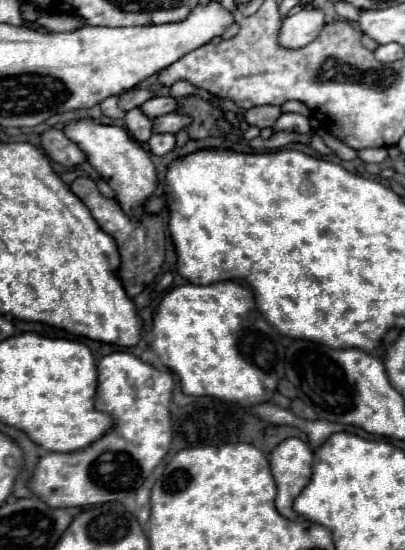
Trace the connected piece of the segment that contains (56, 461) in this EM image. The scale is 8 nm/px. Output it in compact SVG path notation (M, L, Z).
M128 352L104 356L98 362L96 408L112 414L114 428L84 450L42 456L28 484L34 496L52 508L122 502L134 496L146 476L170 450L172 390L174 376L170 370L158 370Z

